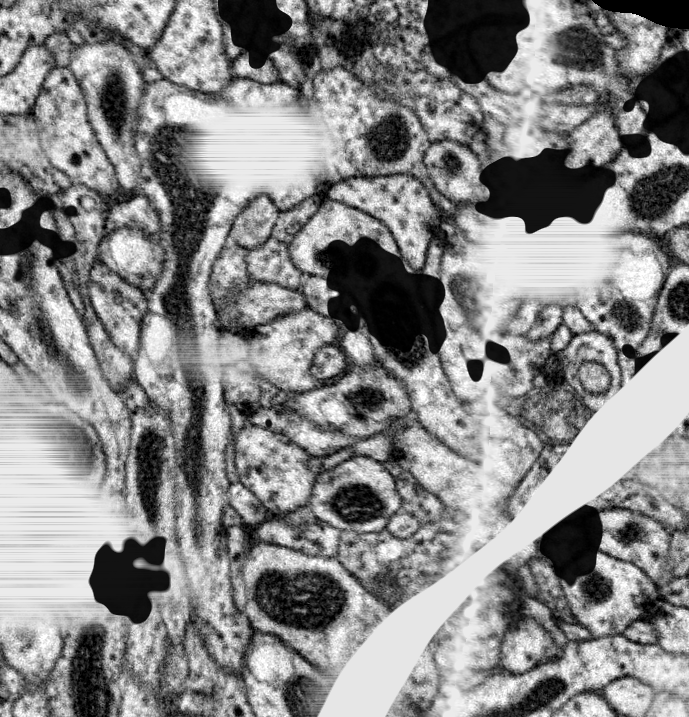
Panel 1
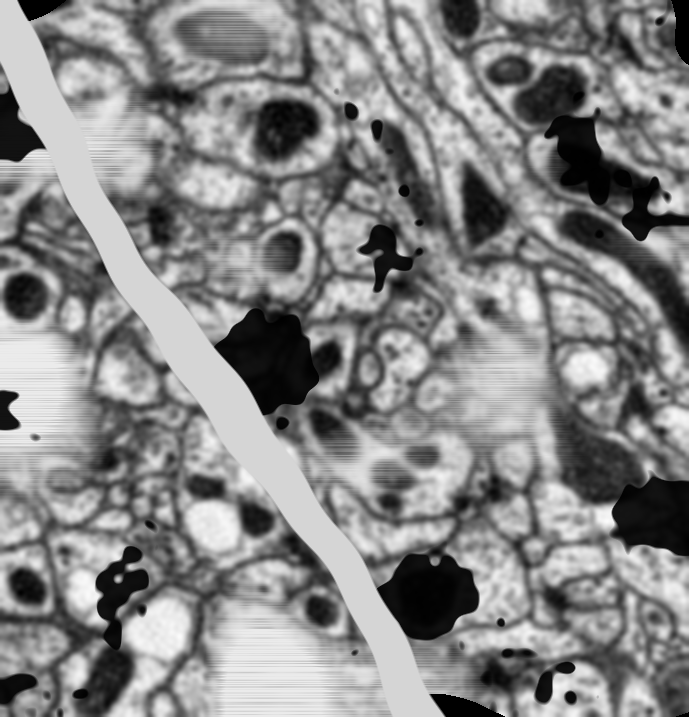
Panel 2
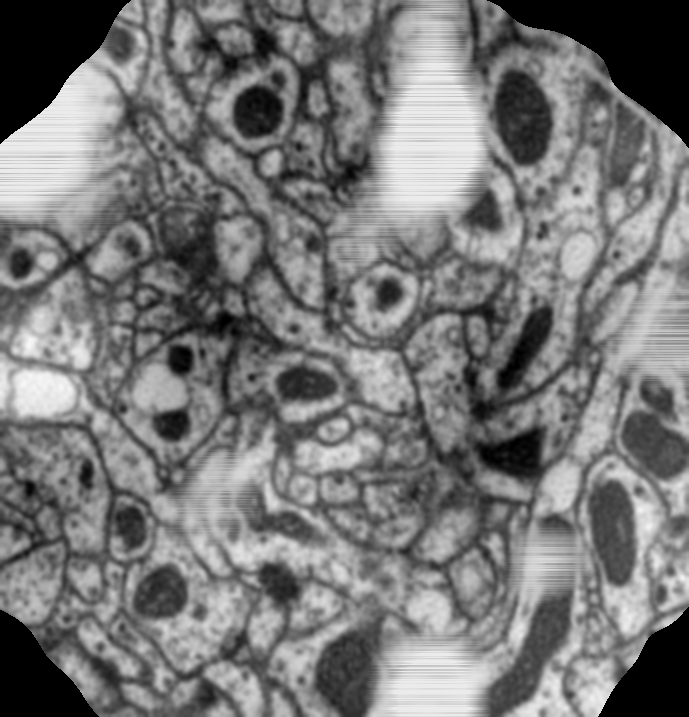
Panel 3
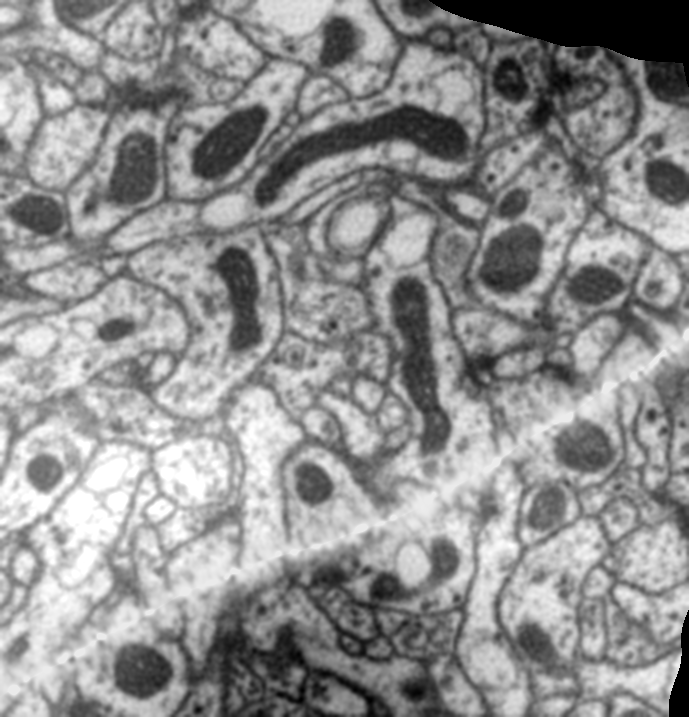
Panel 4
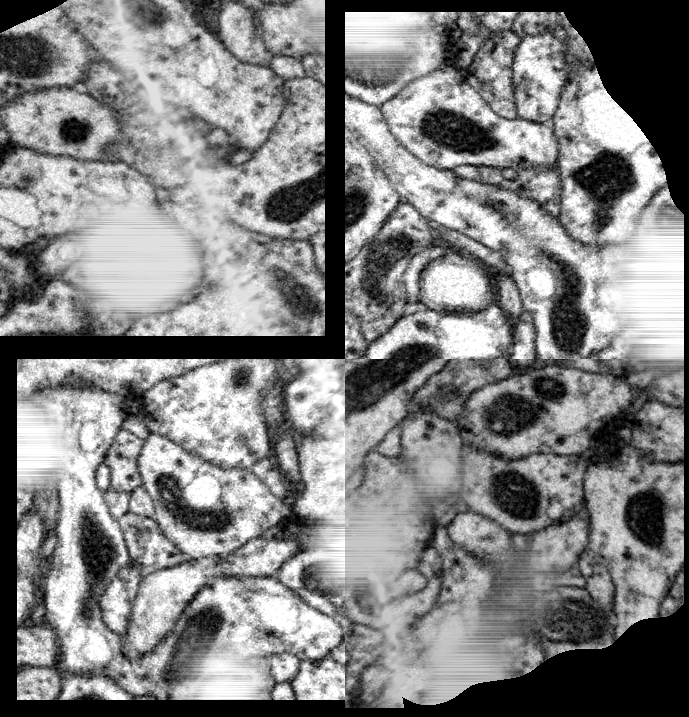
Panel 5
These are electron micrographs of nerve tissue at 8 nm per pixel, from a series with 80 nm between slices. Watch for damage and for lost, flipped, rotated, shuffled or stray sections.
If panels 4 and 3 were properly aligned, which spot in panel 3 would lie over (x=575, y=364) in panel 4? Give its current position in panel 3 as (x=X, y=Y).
(x=228, y=666)

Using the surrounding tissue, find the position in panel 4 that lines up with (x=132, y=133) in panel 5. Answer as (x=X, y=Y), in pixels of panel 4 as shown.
(x=72, y=425)

